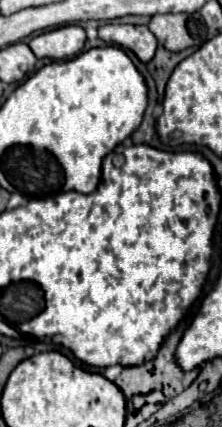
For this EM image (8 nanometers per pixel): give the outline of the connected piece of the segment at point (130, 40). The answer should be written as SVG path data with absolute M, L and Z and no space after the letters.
M106 24L98 30L98 36L104 42L118 44L122 48L132 50L142 62L150 62L158 40L156 36L148 30L148 26L132 26L132 24Z

